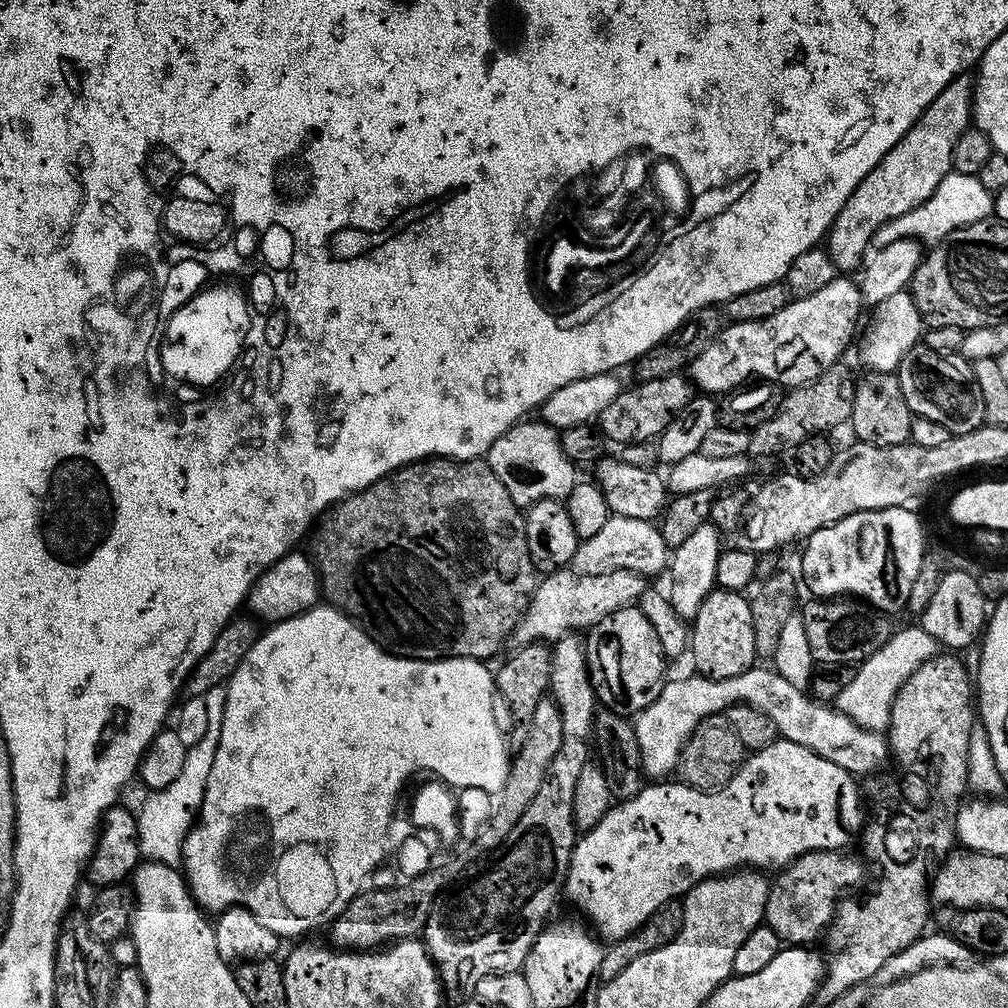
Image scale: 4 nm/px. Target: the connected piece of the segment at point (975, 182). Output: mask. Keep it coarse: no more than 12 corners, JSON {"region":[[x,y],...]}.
{"region":[[951,170],[922,205],[880,226],[877,251],[924,244],[993,215],[977,175]]}

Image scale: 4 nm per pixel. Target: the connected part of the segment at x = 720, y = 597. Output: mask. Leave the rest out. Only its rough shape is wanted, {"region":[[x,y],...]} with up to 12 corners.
{"region":[[719,586],[690,626],[695,671],[734,678],[757,663],[747,595]]}

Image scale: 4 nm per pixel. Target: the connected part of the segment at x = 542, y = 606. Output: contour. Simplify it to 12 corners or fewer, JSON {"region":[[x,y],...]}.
{"region":[[558,568],[537,583],[520,644],[555,642],[633,605],[626,569]]}

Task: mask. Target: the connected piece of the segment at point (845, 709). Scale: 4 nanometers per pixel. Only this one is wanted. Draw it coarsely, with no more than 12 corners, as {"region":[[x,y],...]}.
{"region":[[920,626],[897,627],[856,668],[835,707],[883,733],[898,690],[937,652]]}

